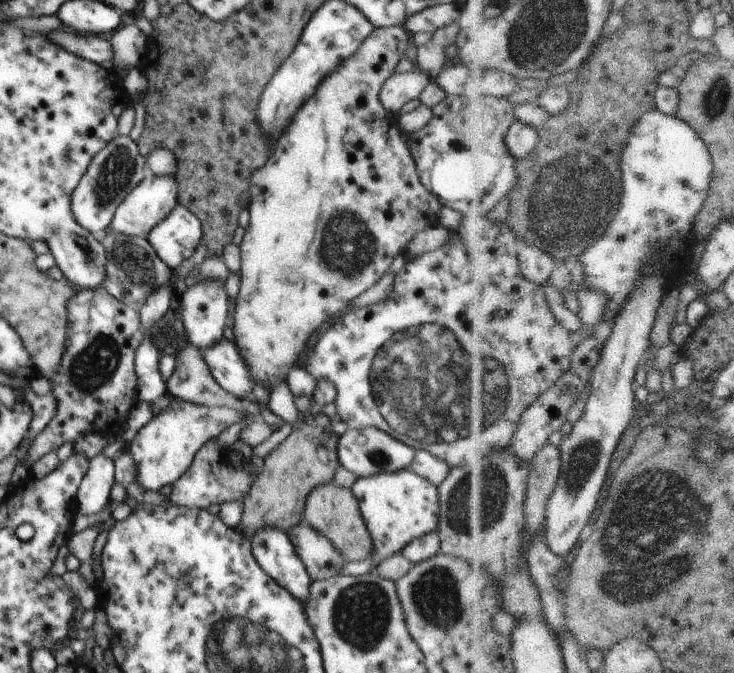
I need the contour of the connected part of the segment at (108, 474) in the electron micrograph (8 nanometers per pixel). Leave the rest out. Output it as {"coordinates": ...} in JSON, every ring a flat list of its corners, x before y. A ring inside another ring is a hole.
{"coordinates":[[104,450,92,458,84,478,80,482,75,500,78,501,76,514,92,516,98,514,106,504,110,503,110,490,115,483,113,460,110,460]]}

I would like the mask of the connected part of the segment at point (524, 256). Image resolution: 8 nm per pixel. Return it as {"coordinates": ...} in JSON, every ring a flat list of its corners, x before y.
{"coordinates":[[526,247,520,256,521,273,531,281,544,285,552,278,557,260,540,247]]}

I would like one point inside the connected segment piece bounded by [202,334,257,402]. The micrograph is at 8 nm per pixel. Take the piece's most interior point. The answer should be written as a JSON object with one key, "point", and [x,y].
{"point":[227,367]}

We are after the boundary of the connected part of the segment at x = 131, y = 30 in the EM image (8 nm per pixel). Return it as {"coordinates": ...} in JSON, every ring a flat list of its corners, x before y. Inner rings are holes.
{"coordinates":[[126,24,118,28,109,39,114,52,113,65,118,68,141,65,148,47,148,36,136,24]]}

